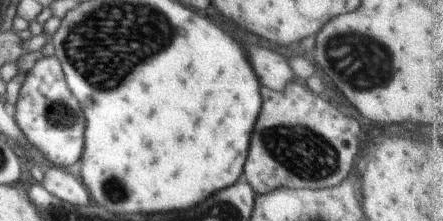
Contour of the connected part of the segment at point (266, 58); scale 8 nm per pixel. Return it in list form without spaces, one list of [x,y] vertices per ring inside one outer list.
[[[247,42],[247,52],[261,84],[265,84],[267,88],[283,92],[289,86],[289,82],[296,78],[293,68],[289,68],[289,62],[279,52],[251,42]]]

